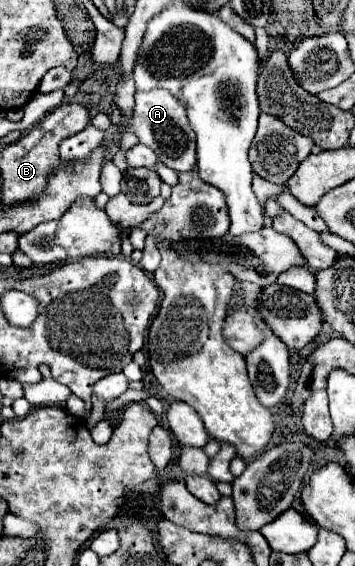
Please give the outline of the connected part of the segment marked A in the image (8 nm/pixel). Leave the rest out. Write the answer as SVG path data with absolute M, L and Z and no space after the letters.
M153 89L147 93L135 93L135 115L129 129L137 135L139 143L151 147L161 163L171 167L177 173L195 169L195 133L189 127L185 107L165 89Z

